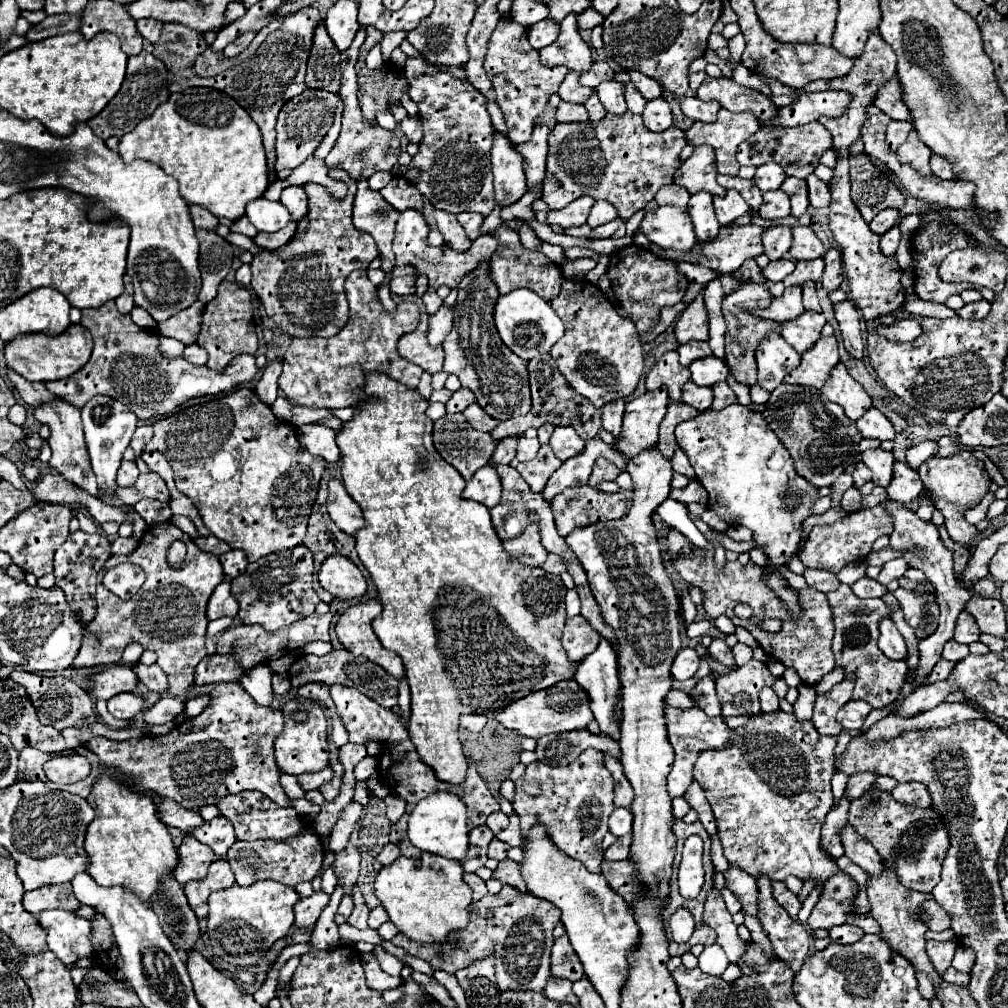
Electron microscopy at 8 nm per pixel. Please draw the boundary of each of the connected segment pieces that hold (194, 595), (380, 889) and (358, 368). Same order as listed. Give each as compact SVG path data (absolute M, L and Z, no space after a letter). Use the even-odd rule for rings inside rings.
M165 521L151 525L145 535L139 541L139 547L127 555L127 557L109 557L109 563L101 569L101 575L97 577L97 615L93 621L87 623L87 633L81 645L81 651L77 653L77 659L73 661L73 667L95 667L95 665L115 665L121 659L123 649L129 643L139 643L143 649L151 649L157 653L157 665L165 671L169 677L169 691L175 695L185 695L187 687L193 685L193 673L197 663L207 655L205 651L205 629L207 629L207 603L213 593L213 589L225 579L223 567L213 553L201 551L175 523ZM175 539L185 541L187 545L187 557L185 565L181 569L171 569L165 559L167 545ZM131 561L135 565L141 565L147 579L137 595L131 599L121 599L109 589L101 585L103 575L107 569Z
M423 853L417 859L399 857L395 863L383 867L375 879L375 895L385 907L385 911L389 913L389 919L397 925L397 929L413 941L443 943L451 933L465 929L469 923L467 907L471 905L471 887L463 881L461 863L433 853Z
M353 271L345 281L345 293L349 299L349 321L333 337L313 337L313 339L293 339L283 357L283 371L279 377L279 389L285 397L303 407L351 407L359 401L377 401L367 397L363 383L367 373L383 373L407 389L417 389L421 367L401 359L397 355L397 341L401 335L414 331L419 319L419 307L415 303L399 303L395 315L385 313L377 297L377 287L369 281L367 271Z

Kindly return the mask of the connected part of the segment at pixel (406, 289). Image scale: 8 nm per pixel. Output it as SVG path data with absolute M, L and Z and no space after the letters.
M407 275L407 277L395 277L391 279L391 293L395 295L411 295L415 293L415 275Z

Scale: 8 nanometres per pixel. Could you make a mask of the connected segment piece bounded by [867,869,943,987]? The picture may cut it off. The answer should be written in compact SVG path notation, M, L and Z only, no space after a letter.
M885 869L881 877L869 877L867 879L867 897L869 897L869 905L871 905L871 915L873 919L881 925L881 937L883 941L887 941L887 945L901 953L913 967L917 973L925 973L929 977L929 981L933 983L933 987L941 985L943 977L937 973L937 969L933 967L929 955L925 953L925 923L921 923L921 919L917 919L917 911L921 911L921 903L933 899L933 895L925 895L925 893L915 893L905 889L897 875L891 869Z

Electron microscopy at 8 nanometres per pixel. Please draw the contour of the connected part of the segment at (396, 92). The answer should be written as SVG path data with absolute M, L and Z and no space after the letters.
M375 27L367 29L367 39L361 45L359 51L359 59L357 59L357 79L359 79L359 105L363 111L363 119L365 123L377 123L375 115L379 111L389 111L391 105L389 103L399 103L399 99L409 91L409 81L405 79L405 75L401 75L401 69L387 61L383 63L381 69L367 69L363 59L369 51L371 45L375 45L381 39L381 33Z

